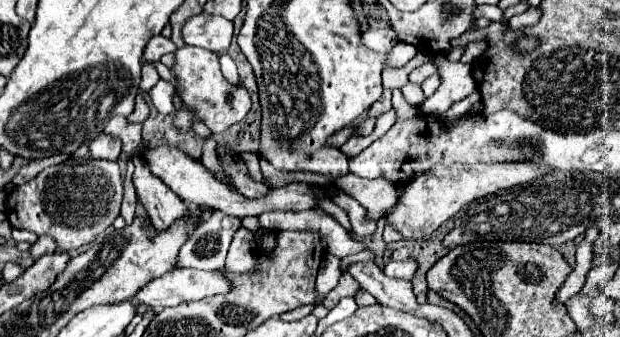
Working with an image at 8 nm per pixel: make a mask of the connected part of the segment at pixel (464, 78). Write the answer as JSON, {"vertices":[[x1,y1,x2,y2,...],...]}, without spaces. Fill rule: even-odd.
{"vertices":[[437,55,433,63,439,67,441,85,431,97,425,99,421,111,437,117,445,113,453,103,469,97,475,91,475,81,471,77,471,67,465,63,451,63,441,55]]}

